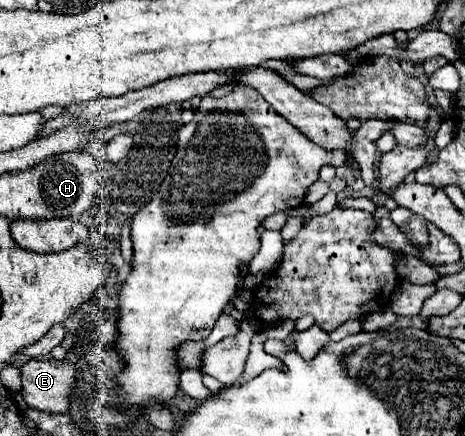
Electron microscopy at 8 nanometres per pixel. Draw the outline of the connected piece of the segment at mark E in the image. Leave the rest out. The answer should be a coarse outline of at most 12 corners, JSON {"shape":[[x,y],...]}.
{"shape":[[30,359],[20,367],[28,407],[66,413],[76,365]]}

